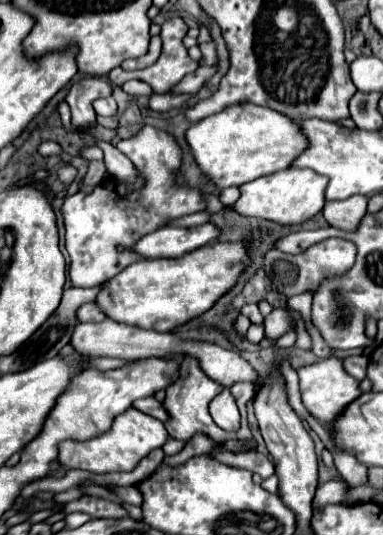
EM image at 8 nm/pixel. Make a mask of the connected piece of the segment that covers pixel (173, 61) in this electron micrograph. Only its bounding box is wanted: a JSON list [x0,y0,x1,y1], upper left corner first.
[110,17,198,93]

